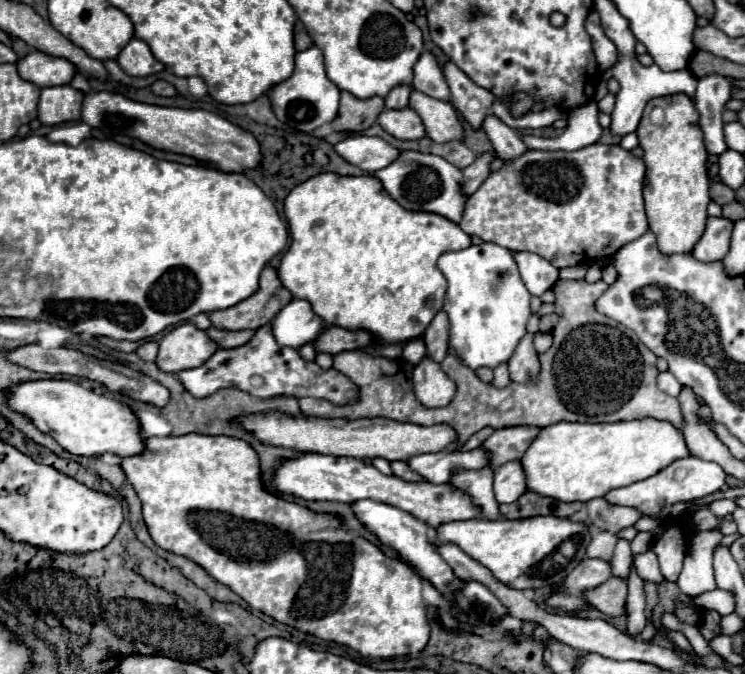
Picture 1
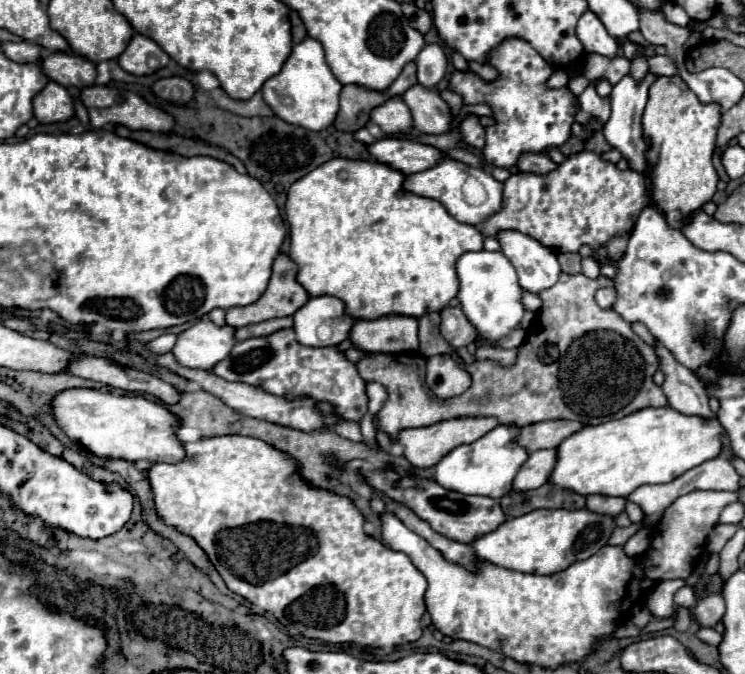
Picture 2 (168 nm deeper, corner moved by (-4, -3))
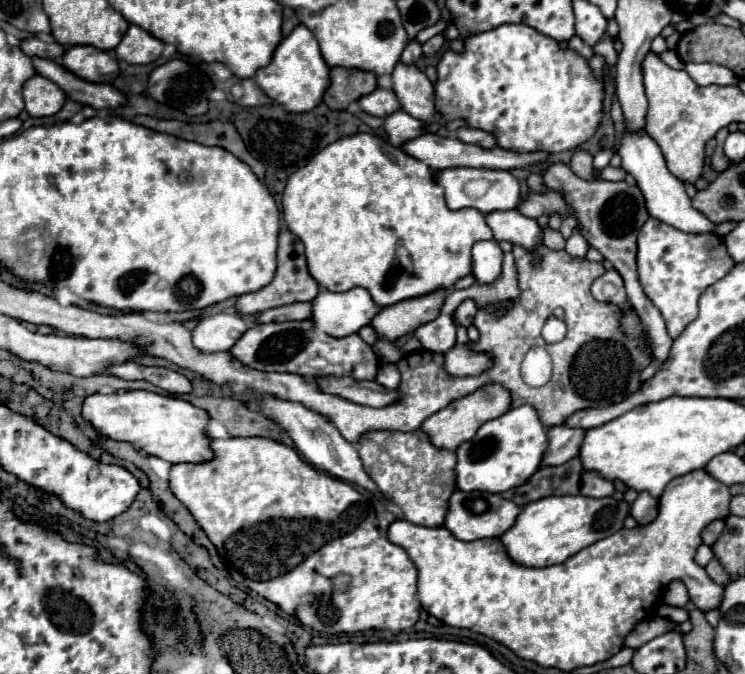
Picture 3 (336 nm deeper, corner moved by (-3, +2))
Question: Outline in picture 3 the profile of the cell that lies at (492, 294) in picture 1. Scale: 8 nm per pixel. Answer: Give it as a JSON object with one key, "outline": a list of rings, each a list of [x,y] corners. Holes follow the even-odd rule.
{"outline":[[[483,240],[473,246],[473,276],[479,284],[491,284],[499,278],[503,250],[495,240]]]}

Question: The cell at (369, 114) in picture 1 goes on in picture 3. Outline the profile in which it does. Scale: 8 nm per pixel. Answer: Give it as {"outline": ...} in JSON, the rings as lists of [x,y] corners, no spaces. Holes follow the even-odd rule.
{"outline":[[[331,68],[329,80],[331,84],[323,96],[323,102],[333,110],[345,110],[349,104],[377,88],[375,74],[357,68]]]}

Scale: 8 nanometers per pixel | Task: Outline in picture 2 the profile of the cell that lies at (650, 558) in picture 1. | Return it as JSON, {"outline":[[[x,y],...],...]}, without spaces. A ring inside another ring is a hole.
{"outline":[[[684,585],[682,589],[678,589],[676,595],[674,595],[674,603],[680,605],[680,607],[686,607],[686,609],[694,609],[698,605],[698,599],[694,595],[694,589],[688,587],[688,585]]]}

